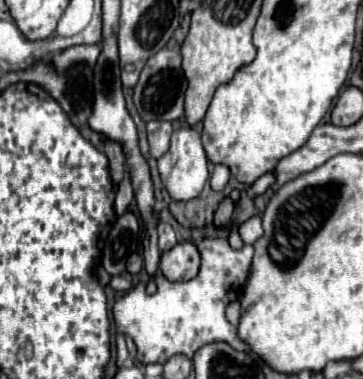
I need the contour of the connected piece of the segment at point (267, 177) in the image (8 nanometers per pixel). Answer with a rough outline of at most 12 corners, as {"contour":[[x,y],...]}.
{"contour":[[269,171],[247,190],[251,198],[265,193],[274,183],[274,173]]}

